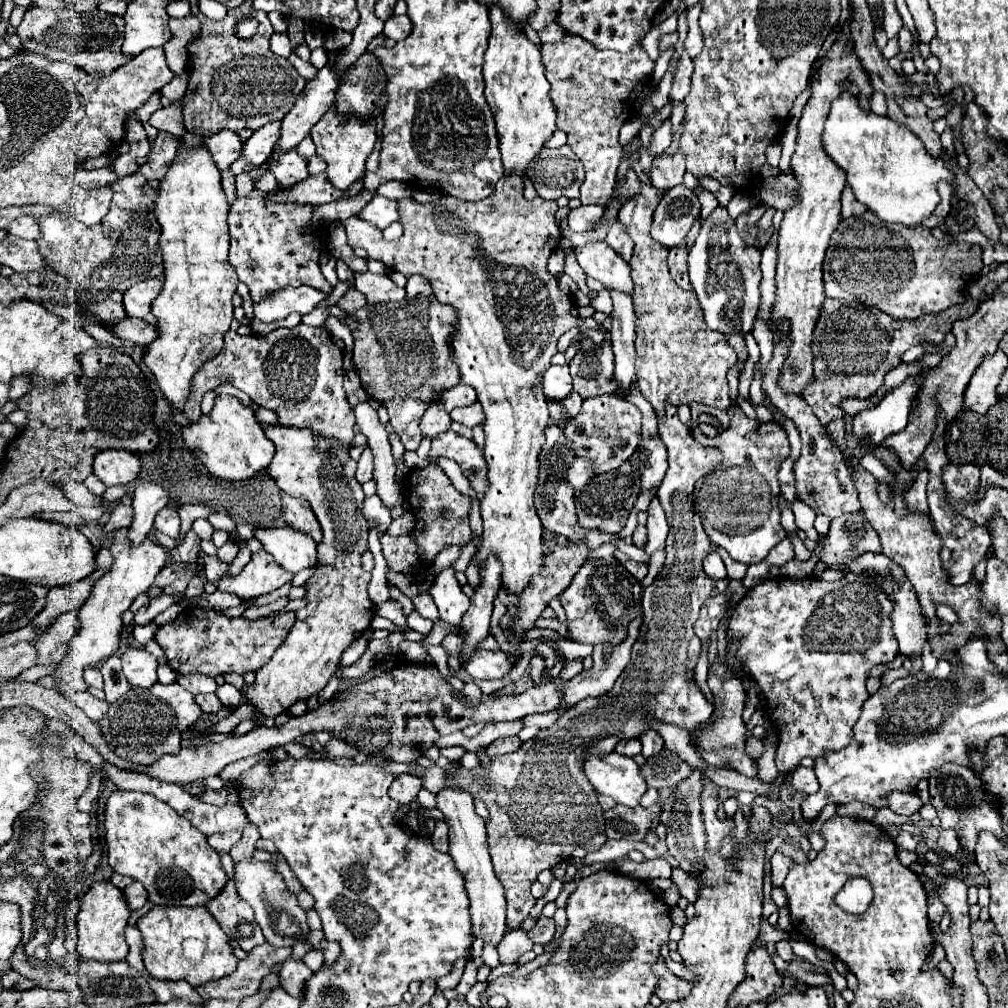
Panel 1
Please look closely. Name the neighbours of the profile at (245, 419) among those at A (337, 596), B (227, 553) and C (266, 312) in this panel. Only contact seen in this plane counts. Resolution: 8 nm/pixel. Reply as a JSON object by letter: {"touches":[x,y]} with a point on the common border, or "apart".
{"A":{"touches":[274,448]},"B":"apart","C":"apart"}

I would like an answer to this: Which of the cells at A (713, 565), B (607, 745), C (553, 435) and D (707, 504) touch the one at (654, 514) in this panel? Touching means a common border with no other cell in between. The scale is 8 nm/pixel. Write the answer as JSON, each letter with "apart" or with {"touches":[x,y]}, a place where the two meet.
{"A":"apart","B":{"touches":[665,519]},"C":{"touches":[645,552]},"D":"apart"}

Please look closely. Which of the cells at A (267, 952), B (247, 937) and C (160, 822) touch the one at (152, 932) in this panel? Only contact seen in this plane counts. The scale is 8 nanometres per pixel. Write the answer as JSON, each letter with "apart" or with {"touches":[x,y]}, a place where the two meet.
{"A":{"touches":[218,979]},"B":{"touches":[217,921]},"C":{"touches":[179,905]}}

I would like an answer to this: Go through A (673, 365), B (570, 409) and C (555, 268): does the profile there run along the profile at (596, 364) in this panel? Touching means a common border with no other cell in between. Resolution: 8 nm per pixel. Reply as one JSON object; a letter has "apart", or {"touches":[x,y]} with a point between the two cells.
{"A":"apart","B":{"touches":[578,393]},"C":"apart"}

